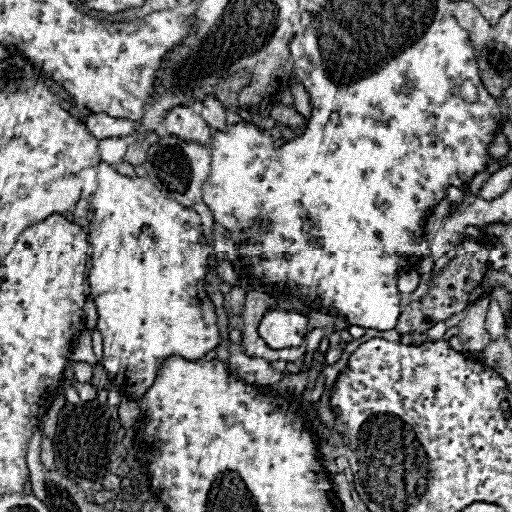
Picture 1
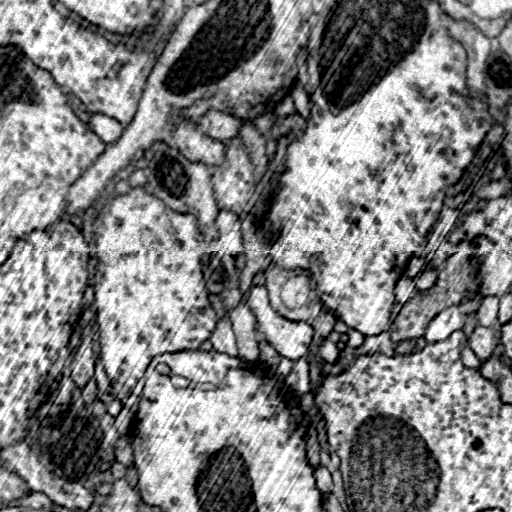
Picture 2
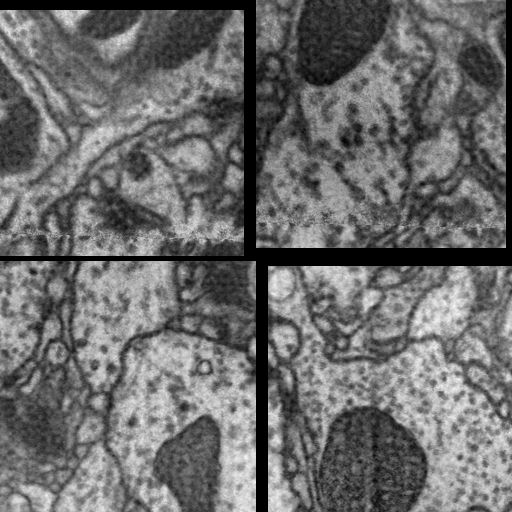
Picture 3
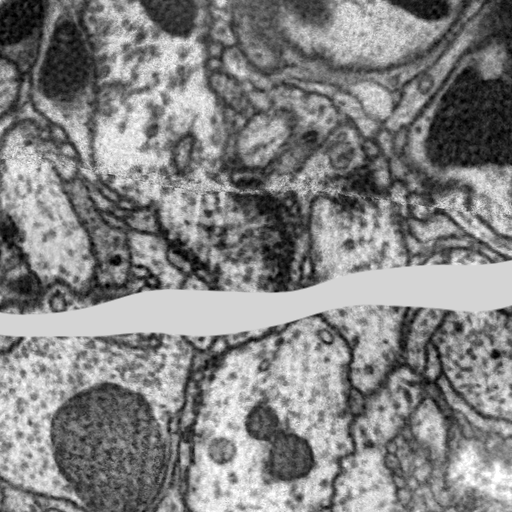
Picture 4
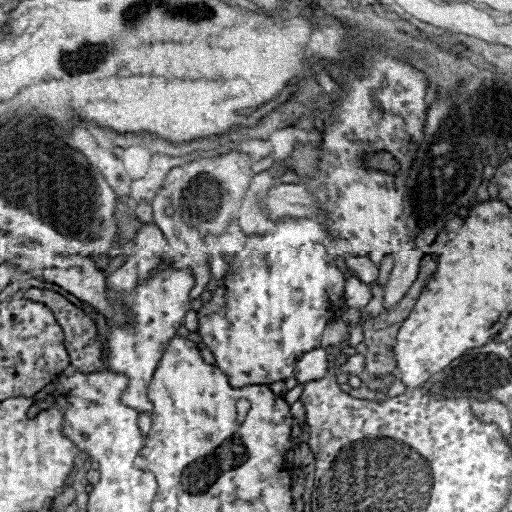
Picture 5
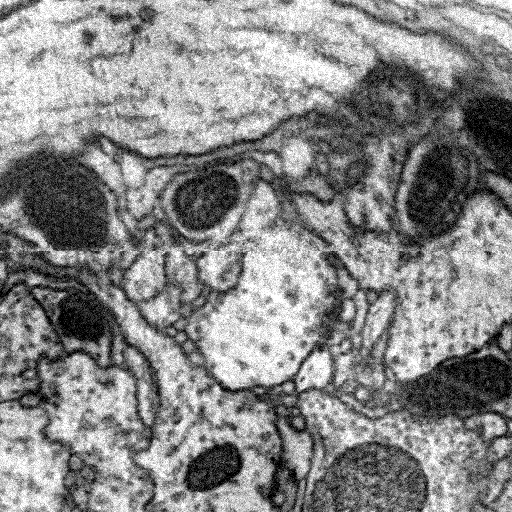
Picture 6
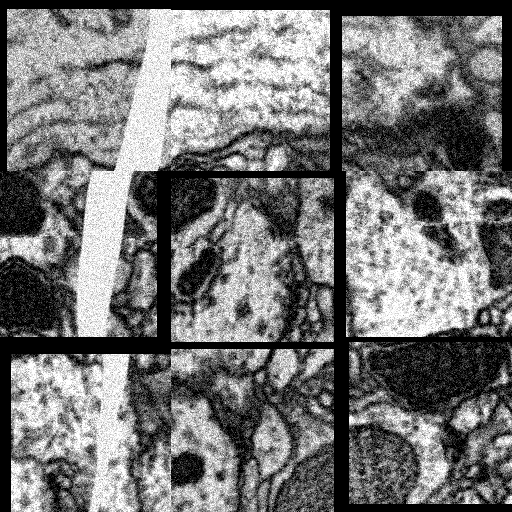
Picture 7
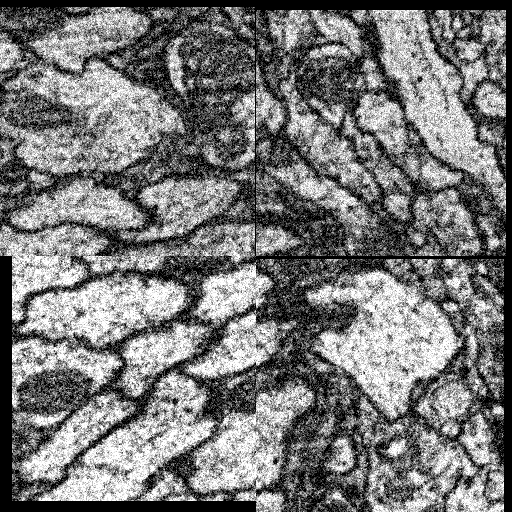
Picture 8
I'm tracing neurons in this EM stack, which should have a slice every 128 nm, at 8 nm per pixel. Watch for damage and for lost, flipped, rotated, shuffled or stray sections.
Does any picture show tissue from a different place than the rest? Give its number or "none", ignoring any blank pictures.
8

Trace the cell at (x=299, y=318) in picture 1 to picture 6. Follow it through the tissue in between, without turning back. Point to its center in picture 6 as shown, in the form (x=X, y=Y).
(x=316, y=372)

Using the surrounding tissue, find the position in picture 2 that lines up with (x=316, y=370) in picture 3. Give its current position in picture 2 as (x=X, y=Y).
(x=330, y=380)

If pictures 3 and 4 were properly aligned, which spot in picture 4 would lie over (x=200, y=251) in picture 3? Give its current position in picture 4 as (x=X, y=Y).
(x=275, y=202)

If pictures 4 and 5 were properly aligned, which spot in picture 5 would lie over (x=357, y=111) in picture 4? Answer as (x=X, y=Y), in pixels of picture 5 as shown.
(x=160, y=163)

